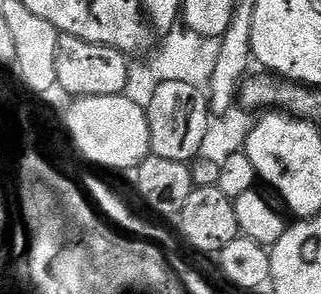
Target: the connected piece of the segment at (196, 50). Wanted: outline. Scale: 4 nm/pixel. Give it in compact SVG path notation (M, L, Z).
M177 25L170 31L163 32L160 48L156 56L145 67L140 67L128 75L128 84L124 94L134 101L134 105L142 105L145 109L150 105L150 97L154 97L154 89L166 81L186 81L186 85L203 88L214 73L214 65L218 65L219 42L207 39L194 33L189 27Z

